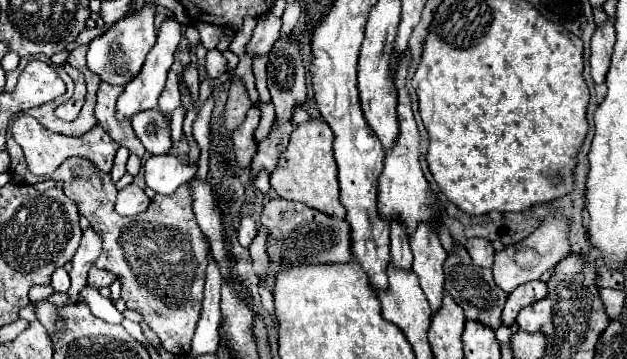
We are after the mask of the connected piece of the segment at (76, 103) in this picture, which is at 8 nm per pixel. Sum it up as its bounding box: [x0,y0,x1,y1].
[55,79,85,121]

